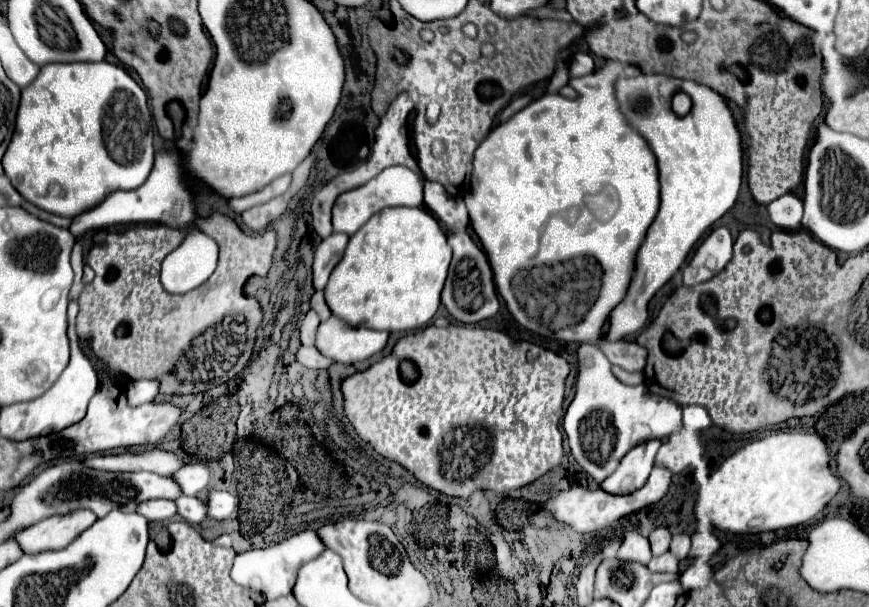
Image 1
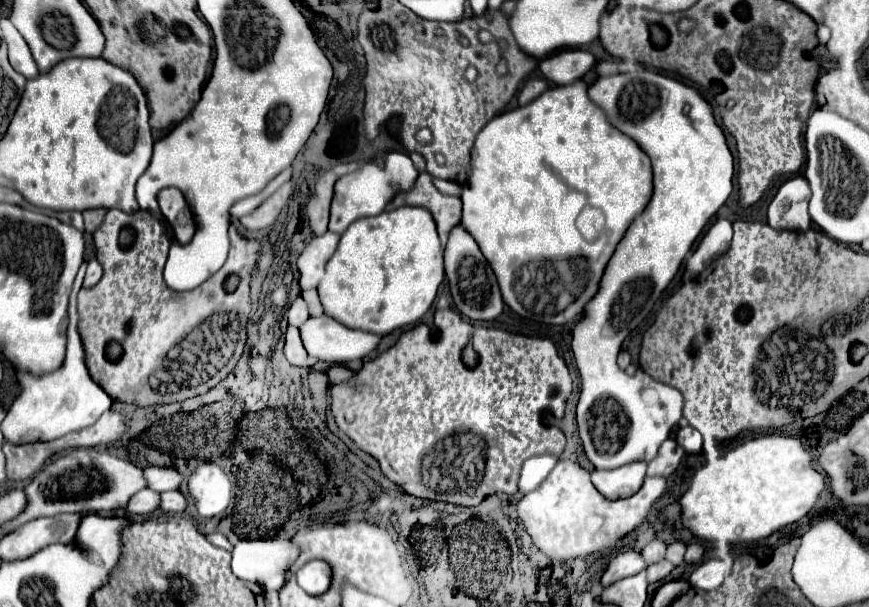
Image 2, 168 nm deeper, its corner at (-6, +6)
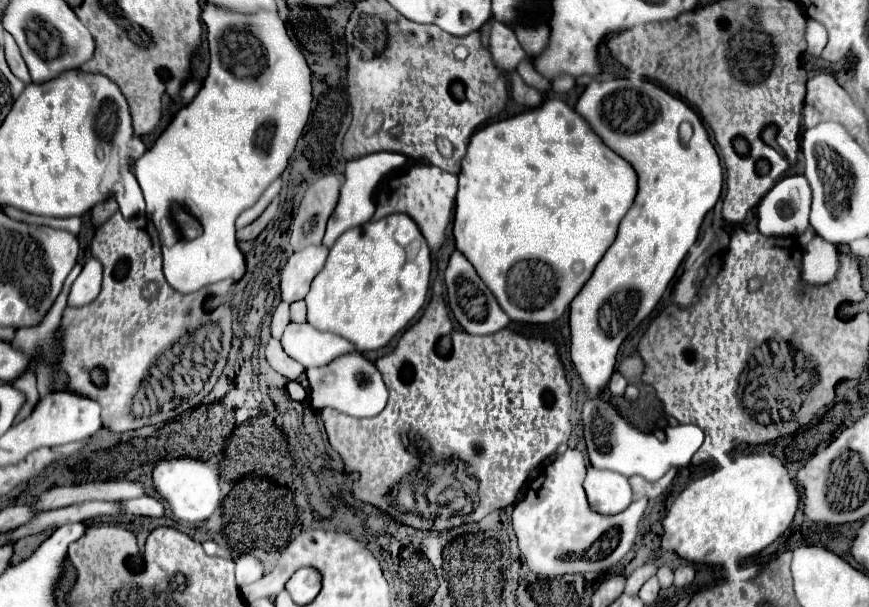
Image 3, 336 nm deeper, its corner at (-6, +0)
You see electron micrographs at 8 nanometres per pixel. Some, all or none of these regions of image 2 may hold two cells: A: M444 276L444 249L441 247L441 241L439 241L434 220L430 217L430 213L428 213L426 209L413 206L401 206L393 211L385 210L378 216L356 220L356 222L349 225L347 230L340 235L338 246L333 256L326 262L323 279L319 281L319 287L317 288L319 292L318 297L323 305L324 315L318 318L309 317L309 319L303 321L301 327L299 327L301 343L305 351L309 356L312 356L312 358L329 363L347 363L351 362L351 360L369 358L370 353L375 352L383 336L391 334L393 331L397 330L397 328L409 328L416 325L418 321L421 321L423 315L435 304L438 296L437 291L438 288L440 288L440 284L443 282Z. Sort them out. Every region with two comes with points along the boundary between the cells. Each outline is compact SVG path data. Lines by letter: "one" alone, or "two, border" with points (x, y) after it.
A: two, border (324, 315), (332, 317), (347, 327), (375, 333), (381, 337)

